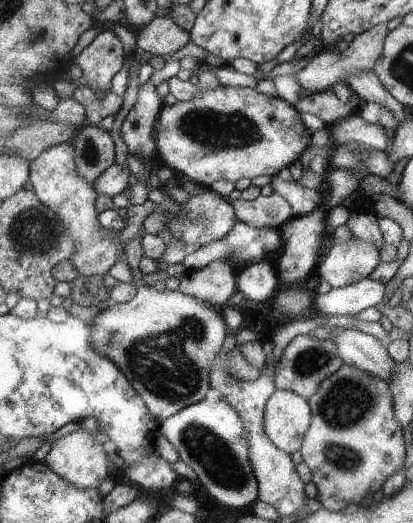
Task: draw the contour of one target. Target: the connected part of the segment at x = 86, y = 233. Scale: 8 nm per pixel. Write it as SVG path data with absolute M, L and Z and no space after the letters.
M72 141L51 146L31 163L30 180L33 189L37 191L40 199L48 204L66 224L68 235L76 242L76 253L71 261L80 270L81 275L107 276L109 270L125 258L125 246L133 239L141 239L146 234L143 223L157 208L155 202L141 204L139 210L139 226L137 222L125 226L122 234L112 238L111 230L99 225L99 213L96 209L98 192L96 188L77 170L76 146Z

